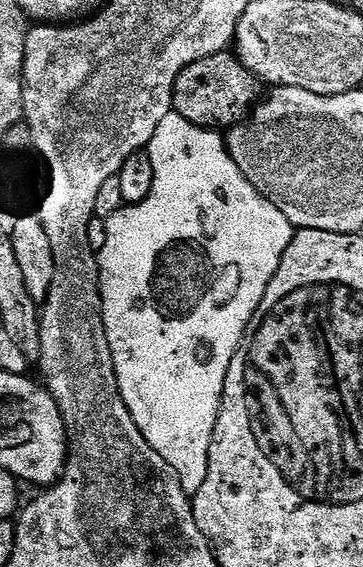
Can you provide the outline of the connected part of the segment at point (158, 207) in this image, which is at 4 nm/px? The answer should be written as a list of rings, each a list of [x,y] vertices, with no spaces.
[[[170,113],[157,124],[157,132],[153,132],[153,140],[148,144],[145,151],[153,164],[152,192],[143,203],[139,205],[124,205],[123,209],[106,219],[107,242],[98,251],[99,259],[99,291],[103,301],[103,319],[107,322],[107,339],[113,347],[115,356],[115,371],[119,387],[123,393],[125,404],[145,440],[177,472],[185,492],[194,496],[205,484],[207,465],[209,464],[209,448],[213,440],[215,425],[219,419],[219,406],[223,402],[223,389],[225,388],[225,376],[229,372],[229,364],[233,356],[239,351],[243,342],[243,336],[247,333],[247,326],[251,323],[251,317],[257,312],[261,300],[265,296],[267,286],[273,280],[281,260],[291,243],[296,227],[282,214],[263,194],[249,184],[249,180],[237,168],[233,156],[227,151],[227,143],[222,133],[214,130],[206,130],[200,126],[194,126],[189,120],[185,120],[180,114]]]

